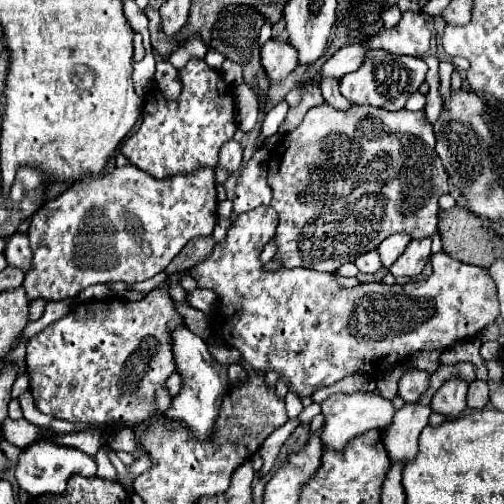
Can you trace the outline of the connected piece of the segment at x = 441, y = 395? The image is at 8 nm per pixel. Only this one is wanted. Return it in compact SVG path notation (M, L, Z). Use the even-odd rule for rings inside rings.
M452 376L434 394L430 408L434 412L456 418L466 410L466 392L468 392L468 382L458 376Z

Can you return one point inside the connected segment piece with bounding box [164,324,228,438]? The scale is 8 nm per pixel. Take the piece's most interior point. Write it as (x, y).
(204, 381)

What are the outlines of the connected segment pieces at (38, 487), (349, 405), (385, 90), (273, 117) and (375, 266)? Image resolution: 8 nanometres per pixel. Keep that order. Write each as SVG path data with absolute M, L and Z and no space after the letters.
M34 442L30 446L26 446L18 458L18 464L16 464L16 480L18 480L18 486L22 490L28 490L30 496L38 496L38 494L46 494L46 492L52 492L52 494L60 494L66 490L66 484L70 480L70 476L86 476L86 478L92 478L96 476L96 462L94 458L86 456L84 452L80 450L74 450L74 448L62 448L62 446L56 446L52 442Z
M354 392L354 394L332 394L322 402L322 414L326 416L322 442L324 446L332 450L342 450L348 440L352 440L358 434L364 434L366 430L384 430L392 424L392 418L396 414L396 408L392 400L380 396L378 392Z
M370 50L360 70L344 74L340 78L340 92L352 104L368 104L384 110L402 110L408 96L418 90L424 82L428 66L424 60L414 56L394 56L384 50Z
M278 102L278 104L266 114L266 118L264 118L264 122L262 122L262 128L260 128L260 134L258 134L258 138L256 138L256 150L262 148L262 144L264 144L266 138L270 138L272 134L278 132L278 126L280 126L282 120L286 118L286 112L288 112L288 104L286 104L286 102Z
M376 250L358 256L354 264L358 266L360 272L368 272L368 274L376 274L376 272L382 268L382 260L380 260L380 256L378 256Z

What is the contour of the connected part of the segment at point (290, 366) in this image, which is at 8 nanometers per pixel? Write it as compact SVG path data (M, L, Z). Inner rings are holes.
M258 206L238 214L224 240L214 246L206 260L192 266L190 274L198 282L198 288L210 288L218 294L218 306L212 314L212 332L218 336L220 330L222 340L230 342L254 370L276 370L288 380L290 390L298 396L312 396L320 386L332 386L348 374L366 372L368 366L386 370L390 364L398 364L410 354L422 350L446 350L452 342L476 336L500 314L496 286L486 270L458 262L442 252L432 256L432 274L428 278L402 286L372 282L344 288L338 286L334 276L308 268L280 268L276 272L266 272L260 254L274 236L276 226L278 214L272 206Z

